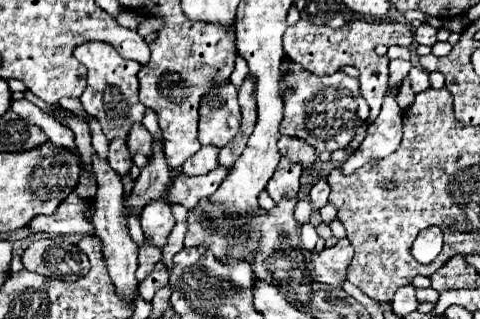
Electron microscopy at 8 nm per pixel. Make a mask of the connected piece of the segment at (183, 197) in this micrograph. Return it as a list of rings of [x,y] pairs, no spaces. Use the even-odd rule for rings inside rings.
[[[217,166],[211,172],[195,178],[179,174],[171,186],[169,200],[183,204],[185,208],[195,208],[201,198],[209,198],[217,190],[217,186],[227,178],[227,174],[229,168],[225,166]]]

